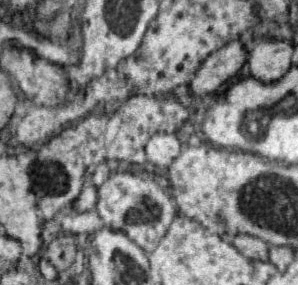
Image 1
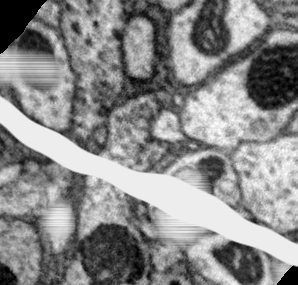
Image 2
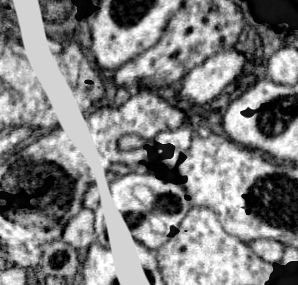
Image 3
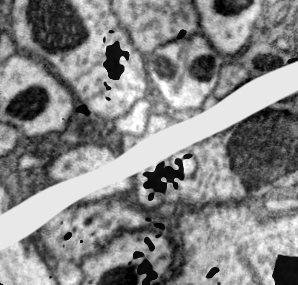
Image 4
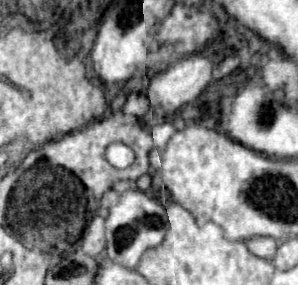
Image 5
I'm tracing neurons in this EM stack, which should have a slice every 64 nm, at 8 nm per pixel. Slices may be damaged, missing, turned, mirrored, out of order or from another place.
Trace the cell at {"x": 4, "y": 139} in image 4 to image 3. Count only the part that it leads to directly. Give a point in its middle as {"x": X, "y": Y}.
{"x": 288, "y": 65}

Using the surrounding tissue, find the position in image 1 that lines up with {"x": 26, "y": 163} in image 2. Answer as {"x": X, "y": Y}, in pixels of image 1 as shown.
{"x": 69, "y": 58}

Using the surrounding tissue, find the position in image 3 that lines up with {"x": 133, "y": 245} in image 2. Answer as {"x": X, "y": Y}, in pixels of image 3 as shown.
{"x": 60, "y": 199}

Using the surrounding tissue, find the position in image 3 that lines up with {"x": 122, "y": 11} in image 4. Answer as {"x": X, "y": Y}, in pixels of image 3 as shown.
{"x": 224, "y": 237}

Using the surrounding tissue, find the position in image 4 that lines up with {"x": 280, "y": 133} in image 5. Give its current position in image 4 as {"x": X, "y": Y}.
{"x": 25, "y": 79}

